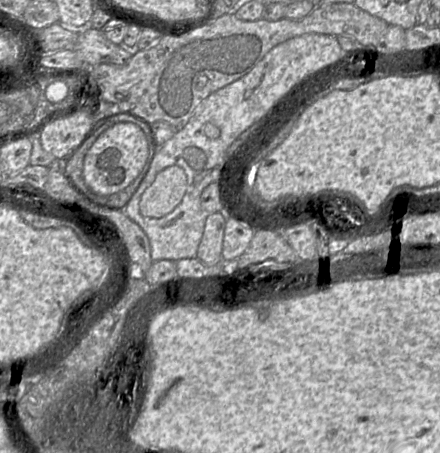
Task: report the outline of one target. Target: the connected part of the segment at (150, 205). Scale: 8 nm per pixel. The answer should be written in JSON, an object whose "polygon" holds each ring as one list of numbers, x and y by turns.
{"polygon":[[179,166,161,170,140,198,140,213,145,217,161,218,172,212,187,190,185,171]]}

